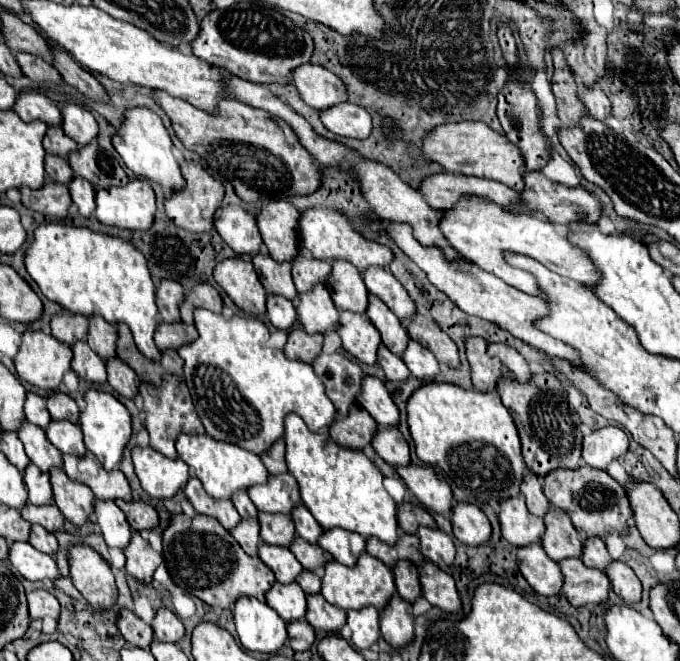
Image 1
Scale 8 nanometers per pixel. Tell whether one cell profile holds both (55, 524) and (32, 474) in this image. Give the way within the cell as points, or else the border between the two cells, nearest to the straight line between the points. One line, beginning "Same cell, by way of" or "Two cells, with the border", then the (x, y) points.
Two cells, with the border (28, 502), (36, 506), (50, 505), (53, 503)

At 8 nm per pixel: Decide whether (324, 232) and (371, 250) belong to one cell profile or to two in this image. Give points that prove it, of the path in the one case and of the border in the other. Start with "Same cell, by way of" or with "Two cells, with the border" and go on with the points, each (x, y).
Same cell, by way of (334, 249)

